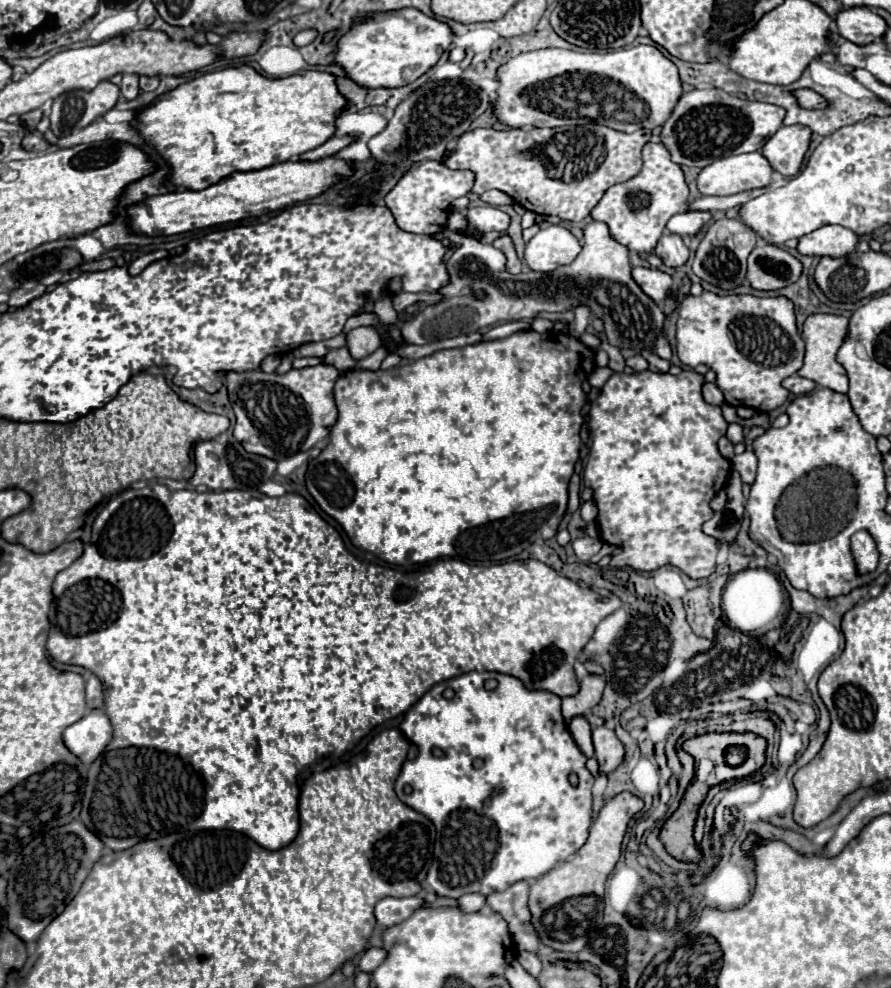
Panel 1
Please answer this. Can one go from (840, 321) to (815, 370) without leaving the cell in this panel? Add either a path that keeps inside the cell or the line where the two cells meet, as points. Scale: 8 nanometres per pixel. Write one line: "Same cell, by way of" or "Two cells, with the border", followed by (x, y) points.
Same cell, by way of (821, 367)

